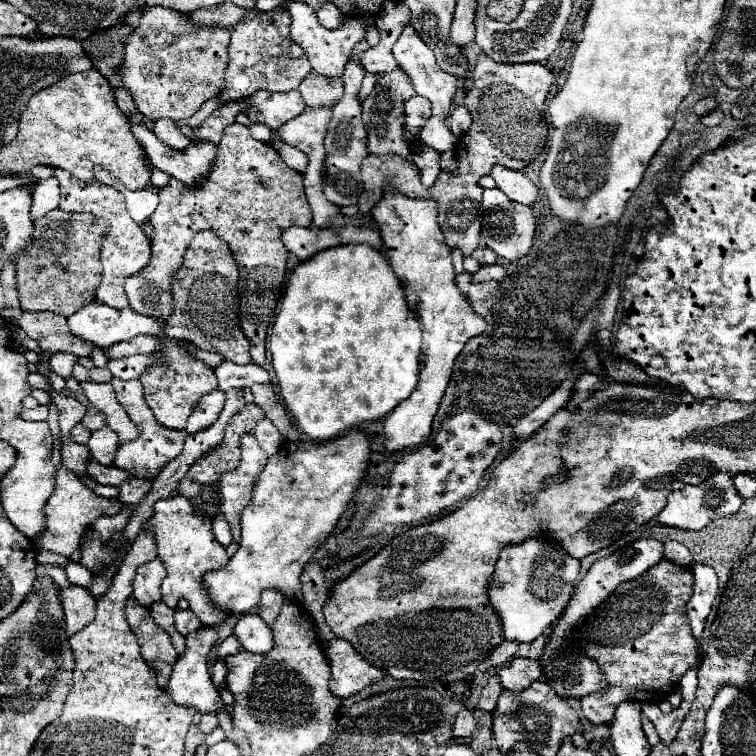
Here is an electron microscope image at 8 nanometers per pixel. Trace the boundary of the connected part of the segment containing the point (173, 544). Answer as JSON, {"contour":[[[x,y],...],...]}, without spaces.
{"contour":[[[174,496],[174,498],[158,500],[154,506],[152,518],[144,526],[154,530],[156,544],[158,544],[158,558],[166,564],[166,570],[168,570],[162,582],[162,598],[166,606],[174,610],[178,601],[186,598],[190,610],[206,626],[219,625],[230,618],[232,614],[224,614],[224,610],[216,606],[204,590],[204,574],[222,568],[230,560],[230,556],[226,554],[226,548],[212,534],[210,518],[198,512],[198,508],[188,498]]]}

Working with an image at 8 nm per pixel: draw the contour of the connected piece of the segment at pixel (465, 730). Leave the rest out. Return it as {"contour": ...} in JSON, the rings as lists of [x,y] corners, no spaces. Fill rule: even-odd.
{"contour":[[[462,710],[462,712],[458,714],[458,718],[456,718],[456,722],[454,722],[452,732],[454,732],[456,738],[460,738],[460,736],[470,736],[474,728],[476,728],[476,722],[474,722],[472,712],[470,712],[470,710]]]}

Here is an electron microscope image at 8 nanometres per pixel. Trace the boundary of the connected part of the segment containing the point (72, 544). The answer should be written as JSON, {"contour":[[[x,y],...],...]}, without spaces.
{"contour":[[[60,466],[56,472],[56,488],[46,504],[46,532],[34,542],[38,550],[52,550],[67,558],[79,548],[82,533],[100,516],[116,516],[122,510],[118,498],[102,498],[88,490],[72,470]]]}

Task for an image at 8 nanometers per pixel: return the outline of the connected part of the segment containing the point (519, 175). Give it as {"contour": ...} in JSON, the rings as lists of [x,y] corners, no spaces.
{"contour":[[[494,166],[492,174],[490,174],[498,188],[514,202],[518,204],[526,204],[532,206],[538,198],[538,186],[534,182],[530,182],[526,178],[524,172],[514,172],[514,170],[506,170],[504,166]]]}

